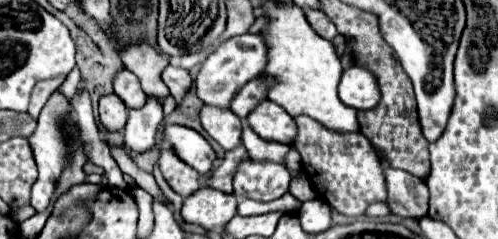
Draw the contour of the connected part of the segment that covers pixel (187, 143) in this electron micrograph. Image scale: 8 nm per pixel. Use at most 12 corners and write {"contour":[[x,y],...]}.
{"contour":[[163,126],[165,146],[199,174],[217,158],[193,128]]}

